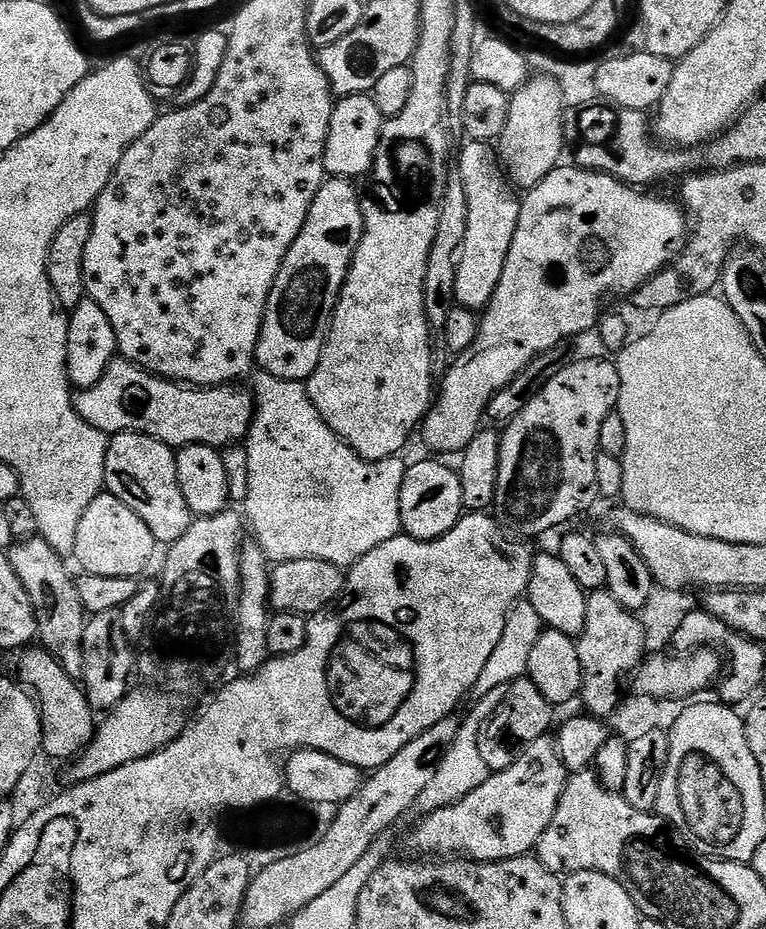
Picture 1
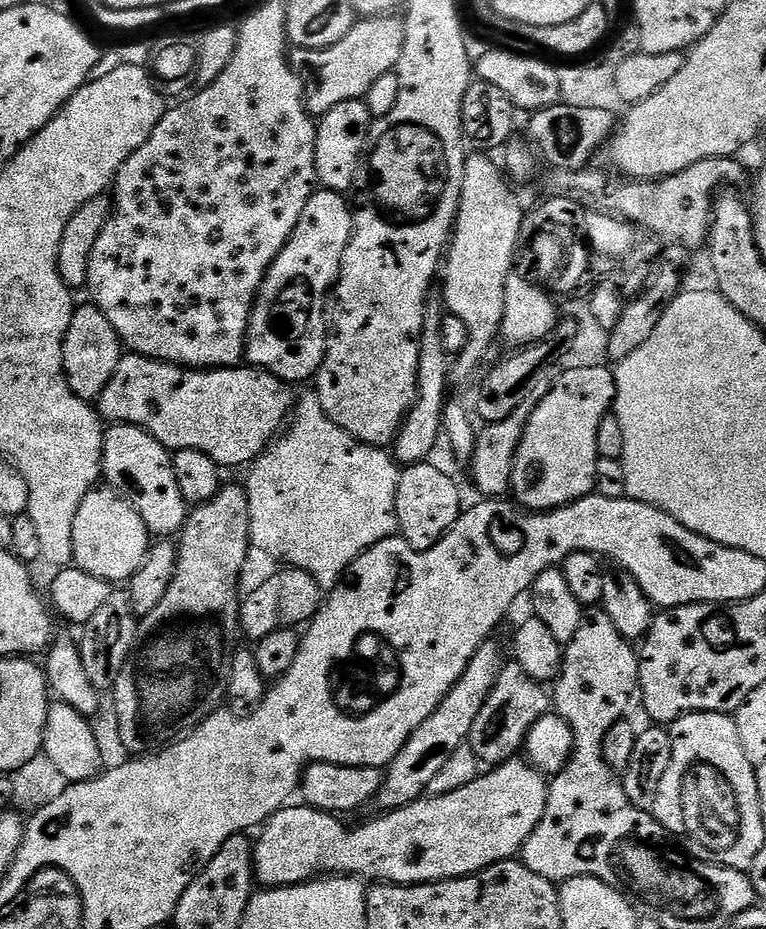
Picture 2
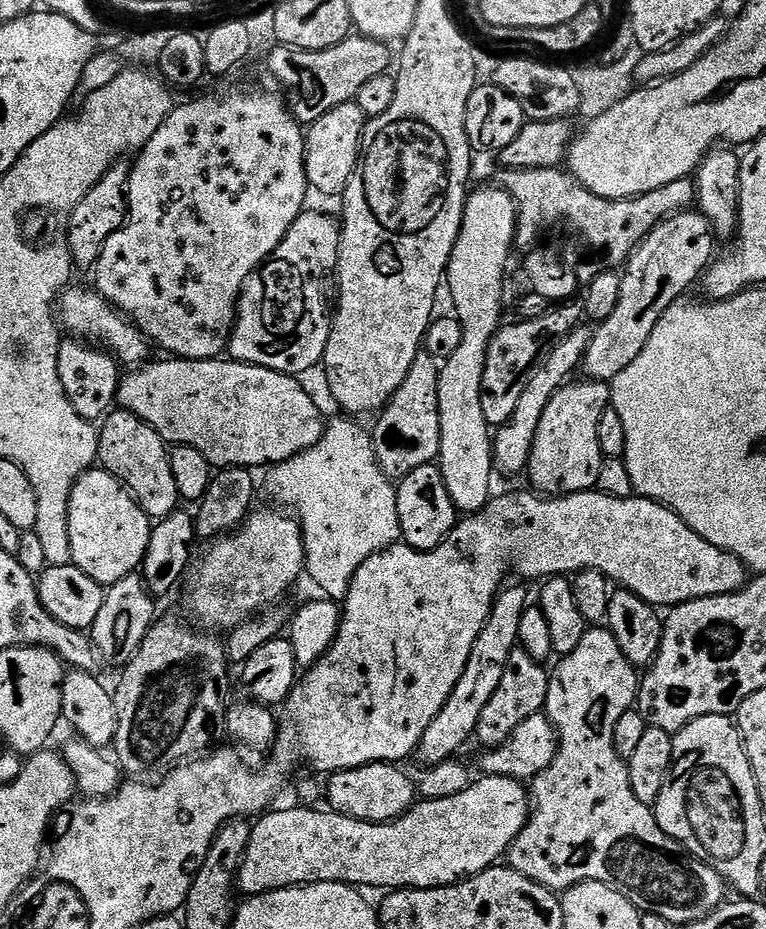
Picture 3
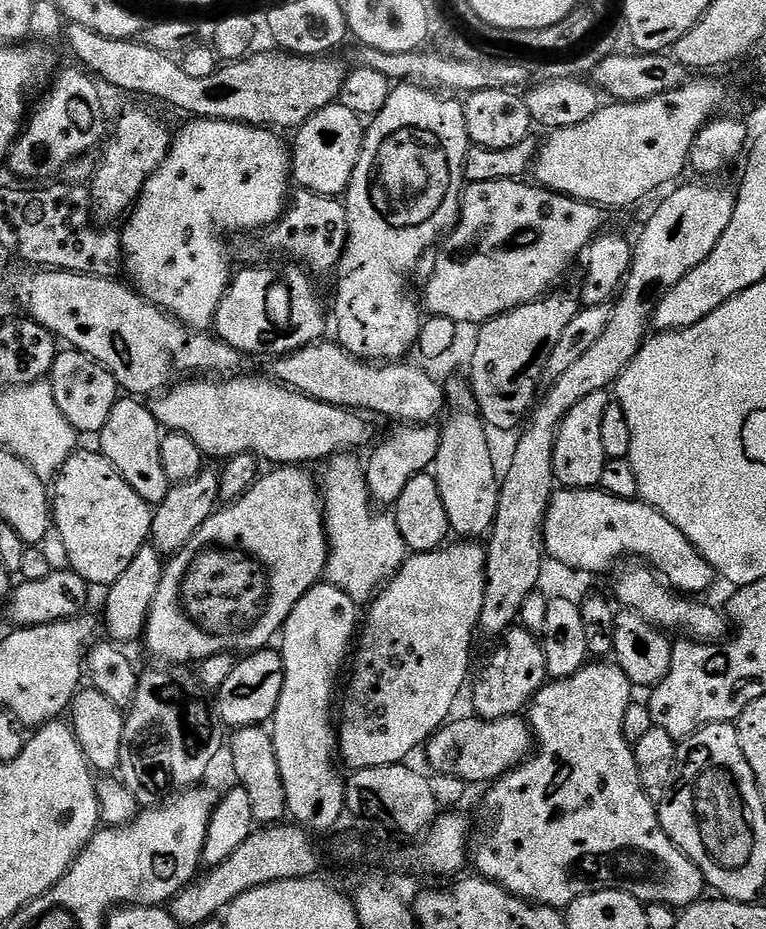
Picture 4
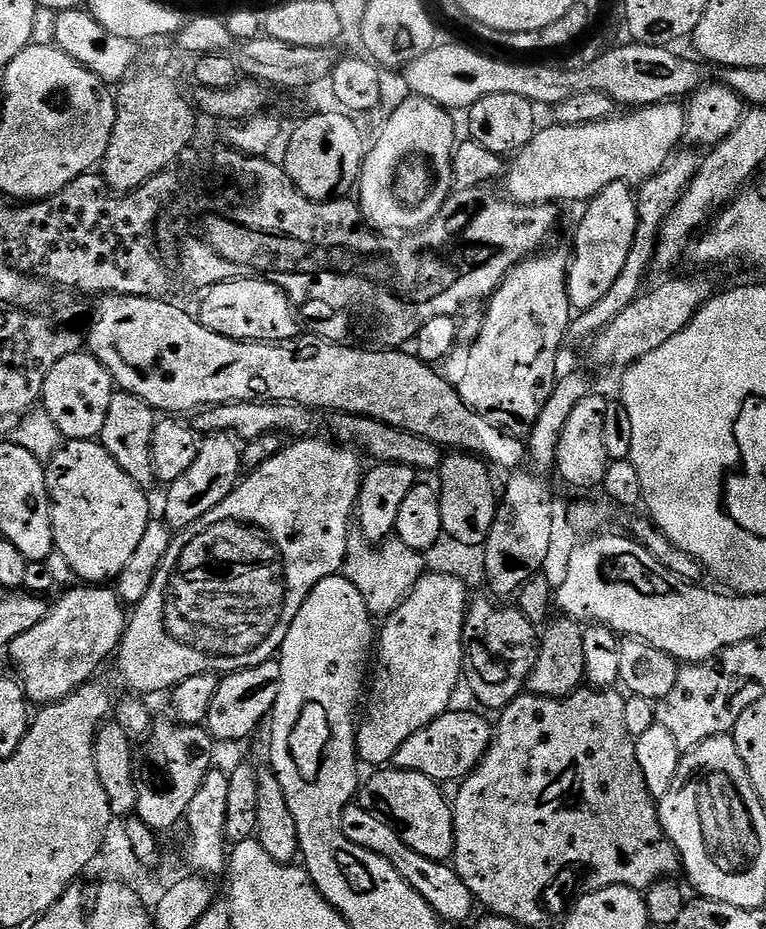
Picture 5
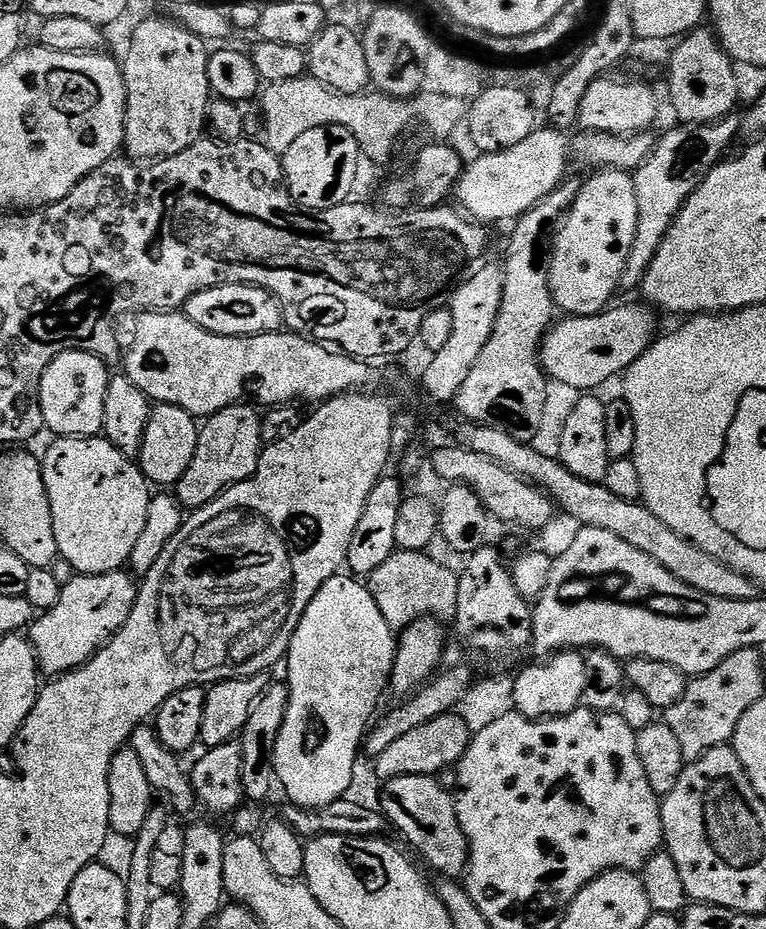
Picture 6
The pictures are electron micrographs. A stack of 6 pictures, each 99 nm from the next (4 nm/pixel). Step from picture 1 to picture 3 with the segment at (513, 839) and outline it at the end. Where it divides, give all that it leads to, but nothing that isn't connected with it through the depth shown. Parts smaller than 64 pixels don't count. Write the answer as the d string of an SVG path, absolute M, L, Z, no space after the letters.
M481 775L473 779L466 790L450 798L436 796L424 799L389 824L371 824L331 810L319 812L316 806L284 808L281 812L269 810L252 824L250 842L240 863L240 873L236 876L236 888L244 891L245 897L318 882L351 884L361 890L441 888L499 865L507 857L509 846L515 842L518 834L522 834L530 815L529 789L521 781L505 776Z

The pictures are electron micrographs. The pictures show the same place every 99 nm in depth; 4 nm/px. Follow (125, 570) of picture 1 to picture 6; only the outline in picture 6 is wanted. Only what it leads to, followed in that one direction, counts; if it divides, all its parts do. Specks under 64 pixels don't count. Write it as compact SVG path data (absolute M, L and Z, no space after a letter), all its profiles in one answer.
M103 435L61 436L51 442L53 444L42 452L42 478L50 498L54 542L58 542L59 559L70 562L73 573L81 576L121 571L128 564L130 554L146 527L146 514L153 498L139 463L121 454Z

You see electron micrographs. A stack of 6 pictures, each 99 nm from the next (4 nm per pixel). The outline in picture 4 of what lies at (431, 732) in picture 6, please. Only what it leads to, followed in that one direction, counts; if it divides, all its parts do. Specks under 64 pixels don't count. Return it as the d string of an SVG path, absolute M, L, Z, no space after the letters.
M523 715L507 716L497 720L471 718L466 721L445 723L436 733L428 737L428 764L433 773L453 776L469 786L491 785L501 780L506 773L519 768L534 752L532 725Z

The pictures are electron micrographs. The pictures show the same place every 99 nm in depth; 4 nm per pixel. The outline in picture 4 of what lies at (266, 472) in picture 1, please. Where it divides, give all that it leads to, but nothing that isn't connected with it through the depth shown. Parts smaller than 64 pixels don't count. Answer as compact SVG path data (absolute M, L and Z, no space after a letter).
M337 454L323 465L324 529L328 532L326 580L357 606L367 606L404 565L410 550L398 530L395 515L372 512L374 501L364 477L365 465L358 457L356 454Z

